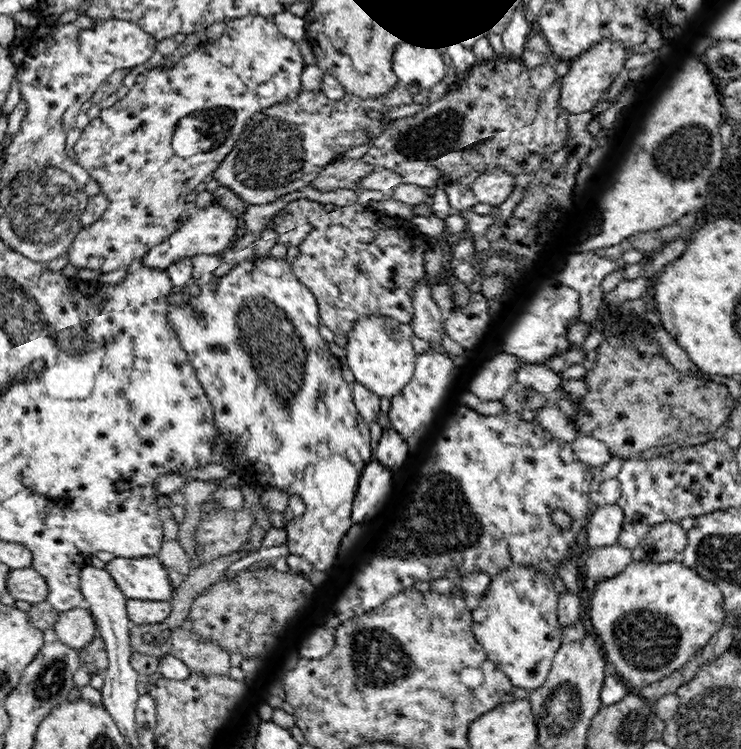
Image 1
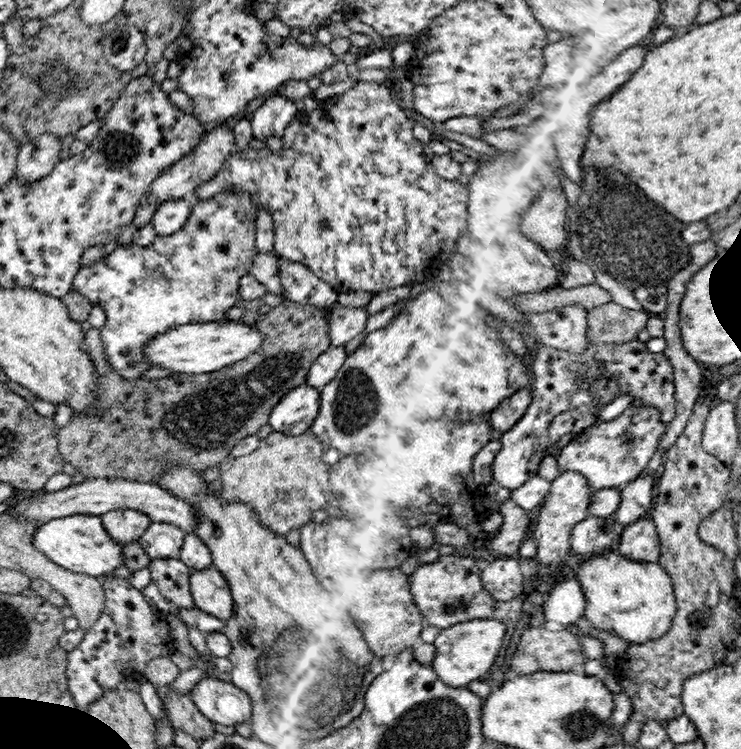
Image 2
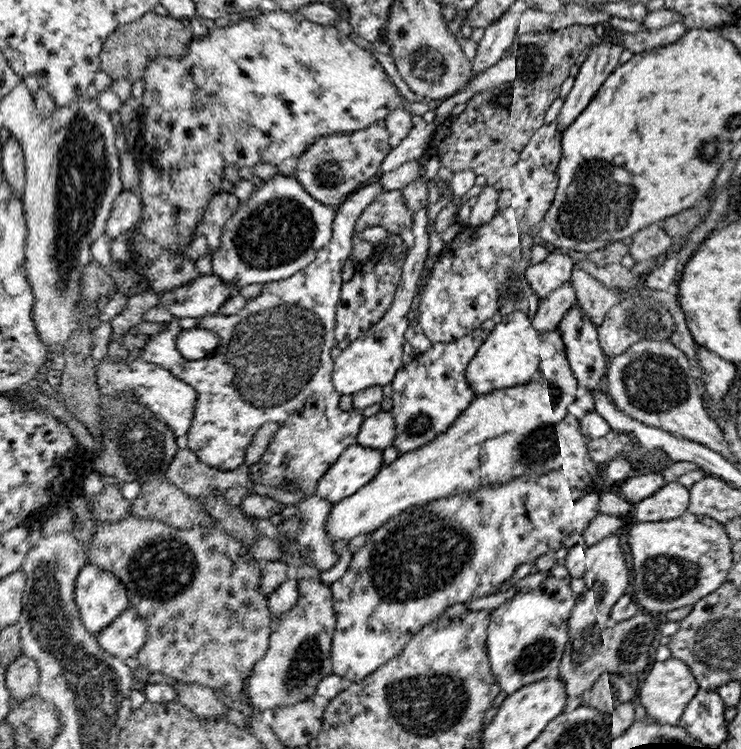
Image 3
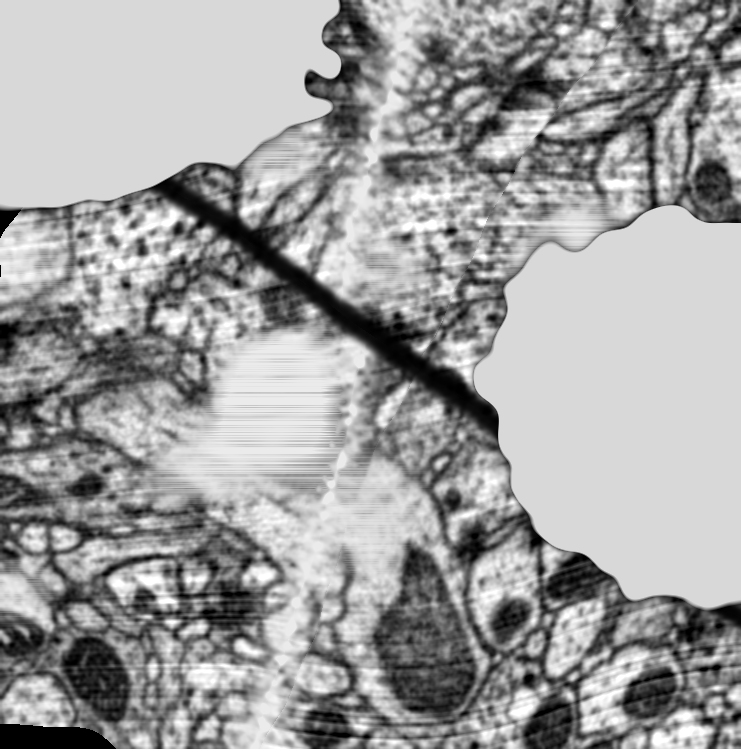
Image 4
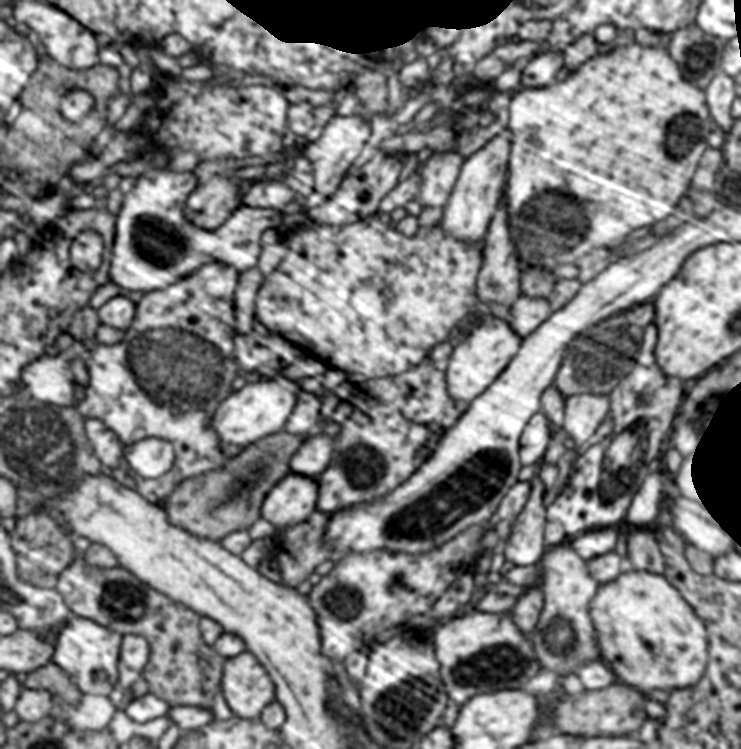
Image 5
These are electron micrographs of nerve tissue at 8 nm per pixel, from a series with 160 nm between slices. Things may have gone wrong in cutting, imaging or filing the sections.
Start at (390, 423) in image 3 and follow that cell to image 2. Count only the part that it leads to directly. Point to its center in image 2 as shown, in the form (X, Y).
(325, 368)

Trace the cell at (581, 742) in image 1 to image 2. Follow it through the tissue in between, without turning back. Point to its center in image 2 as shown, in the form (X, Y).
(568, 503)

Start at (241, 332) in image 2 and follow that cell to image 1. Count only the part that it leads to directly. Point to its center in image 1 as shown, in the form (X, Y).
(383, 356)

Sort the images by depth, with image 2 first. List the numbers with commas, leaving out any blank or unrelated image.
2, 4, 5, 3, 1

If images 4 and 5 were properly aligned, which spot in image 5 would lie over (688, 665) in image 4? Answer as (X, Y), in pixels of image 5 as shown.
(678, 741)

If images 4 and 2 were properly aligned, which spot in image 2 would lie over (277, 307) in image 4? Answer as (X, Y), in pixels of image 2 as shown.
(197, 279)

